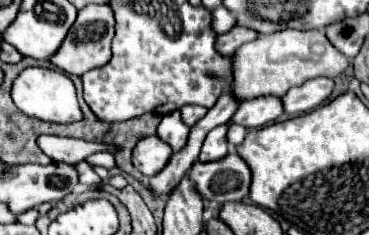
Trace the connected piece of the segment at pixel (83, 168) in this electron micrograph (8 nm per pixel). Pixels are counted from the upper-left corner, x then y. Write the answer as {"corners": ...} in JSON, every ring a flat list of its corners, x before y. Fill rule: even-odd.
{"corners":[[86,161,78,163,78,167,80,167,78,173,80,173,80,183,82,183,82,185,88,185,88,187,90,187,90,185,98,185,98,183,102,181,102,179,90,169,90,165,88,165]]}

